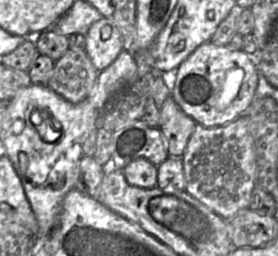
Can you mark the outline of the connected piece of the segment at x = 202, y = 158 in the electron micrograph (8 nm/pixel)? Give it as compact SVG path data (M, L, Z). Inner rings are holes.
M248 114L217 127L196 123L182 155L185 191L228 221L247 208L256 186L256 153Z

